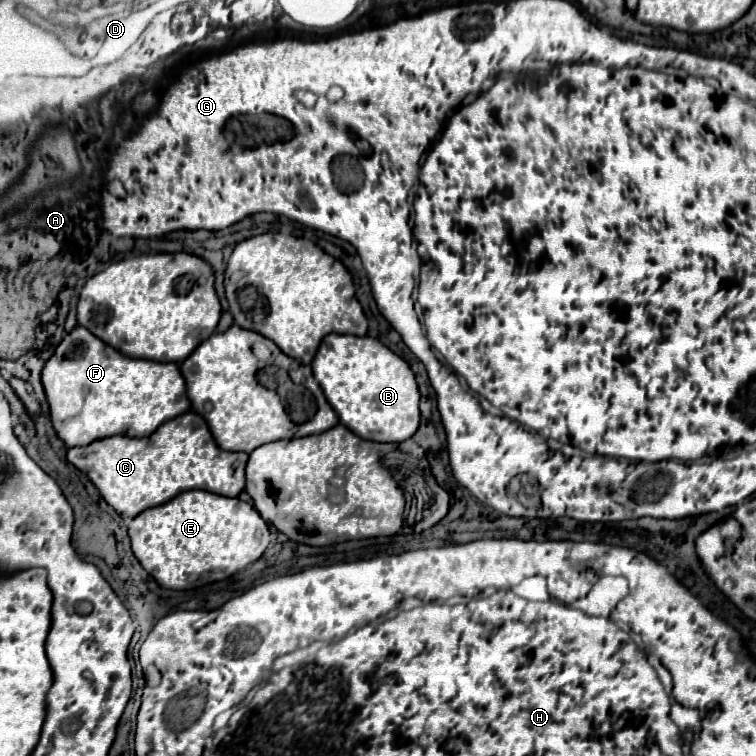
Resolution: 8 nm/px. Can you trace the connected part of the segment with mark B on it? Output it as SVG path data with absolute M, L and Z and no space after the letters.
M328 334L312 360L316 382L340 422L356 436L374 442L404 442L418 430L421 394L410 366L370 336Z

